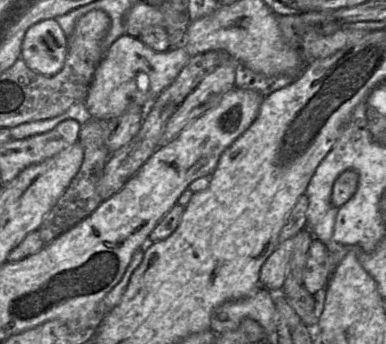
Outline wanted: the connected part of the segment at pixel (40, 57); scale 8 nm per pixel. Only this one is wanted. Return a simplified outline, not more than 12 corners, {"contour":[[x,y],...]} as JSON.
{"contour":[[53,18],[28,29],[21,58],[45,76],[57,74],[68,36]]}

